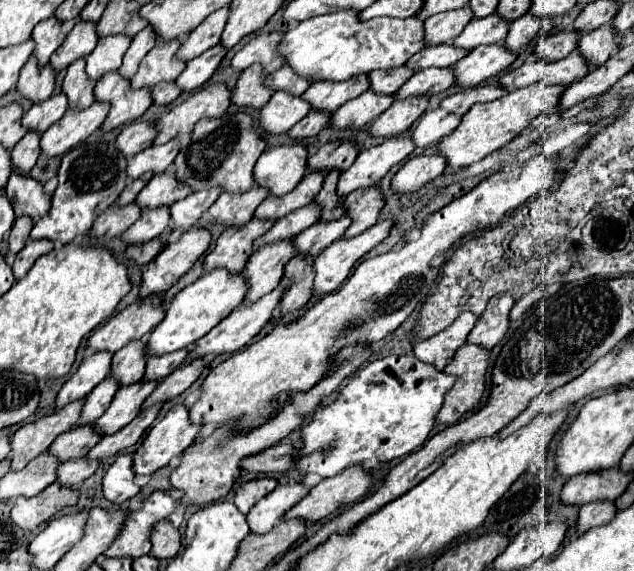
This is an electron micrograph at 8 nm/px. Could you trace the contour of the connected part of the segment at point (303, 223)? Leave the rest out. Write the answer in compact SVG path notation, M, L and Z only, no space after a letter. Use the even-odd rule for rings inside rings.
M311 202L291 214L287 214L285 218L281 218L279 222L275 222L275 226L263 236L265 244L271 244L275 240L283 240L283 238L291 238L299 232L303 232L307 226L315 224L321 218L321 206L317 202Z

